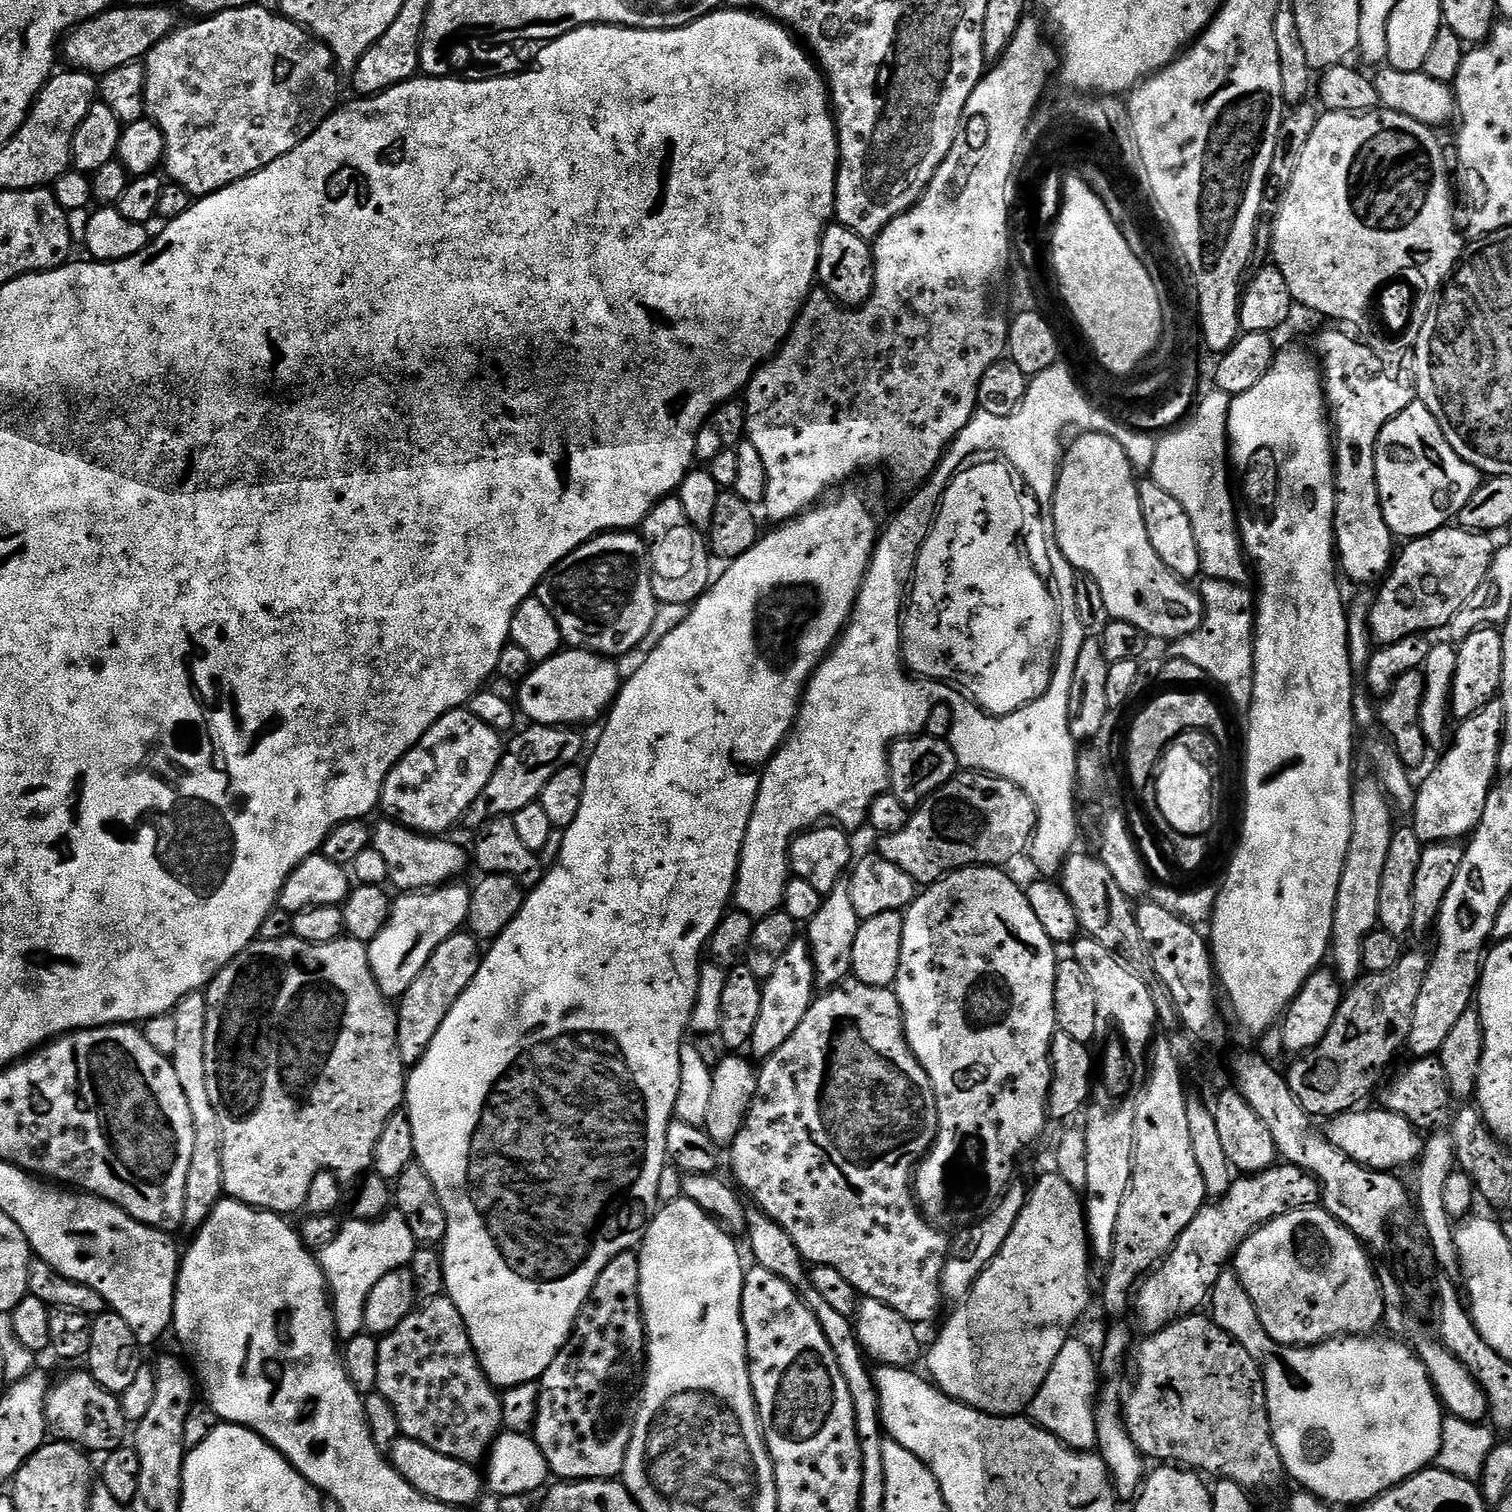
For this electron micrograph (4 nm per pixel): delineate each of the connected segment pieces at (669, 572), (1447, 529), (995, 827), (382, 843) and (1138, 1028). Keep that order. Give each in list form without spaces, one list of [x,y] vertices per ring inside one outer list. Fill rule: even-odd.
[[[679,495],[666,496],[655,504],[644,519],[642,535],[648,545],[648,562],[652,565],[652,585],[657,601],[660,604],[695,604],[700,595],[708,591],[714,571],[708,565],[710,549],[705,537],[690,526]]]
[[[1445,526],[1428,536],[1417,536],[1409,539],[1404,549],[1399,549],[1394,563],[1387,576],[1379,585],[1380,593],[1376,596],[1372,608],[1367,609],[1368,630],[1377,645],[1387,646],[1401,642],[1403,639],[1421,634],[1431,634],[1435,628],[1447,629],[1448,623],[1462,610],[1466,598],[1482,586],[1482,578],[1490,570],[1490,562],[1494,558],[1498,544],[1486,532],[1474,532],[1463,526]]]
[[[979,770],[961,771],[909,815],[906,826],[889,836],[880,836],[878,854],[906,870],[917,885],[927,886],[949,872],[973,866],[1008,866],[1015,856],[1024,856],[1036,829],[1034,802],[1017,784],[1003,776]]]
[[[381,819],[380,825],[375,825],[372,833],[371,847],[382,854],[386,862],[388,879],[393,889],[401,893],[423,892],[441,887],[460,878],[460,875],[470,868],[470,852],[460,844],[448,840],[452,838],[437,838],[427,834],[417,834],[411,828],[404,828],[394,820]]]
[[[1077,939],[1071,945],[1070,951],[1072,951],[1070,952],[1071,959],[1076,960],[1078,966],[1082,966],[1082,970],[1086,970],[1086,975],[1090,977],[1090,982],[1094,985],[1101,1025],[1117,1024],[1121,1032],[1119,1035],[1128,1051],[1129,1061],[1136,1066],[1147,1065],[1150,1049],[1157,1035],[1155,1032],[1158,1032],[1154,998],[1148,989],[1148,981],[1143,980],[1127,964],[1123,964],[1117,956],[1110,954],[1110,950],[1106,950],[1106,946],[1102,946],[1102,942],[1097,940]]]

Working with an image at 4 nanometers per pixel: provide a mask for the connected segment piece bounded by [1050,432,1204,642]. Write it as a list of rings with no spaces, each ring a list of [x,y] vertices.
[[[1080,432],[1073,444],[1065,447],[1060,461],[1060,473],[1052,501],[1052,530],[1060,553],[1068,559],[1077,573],[1092,575],[1102,590],[1102,599],[1109,617],[1138,626],[1145,637],[1163,642],[1182,639],[1200,628],[1204,618],[1204,603],[1199,591],[1189,581],[1182,579],[1150,546],[1146,522],[1140,505],[1140,489],[1126,450],[1114,437],[1104,433]]]

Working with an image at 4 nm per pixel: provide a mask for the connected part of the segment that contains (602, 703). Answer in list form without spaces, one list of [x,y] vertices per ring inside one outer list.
[[[587,648],[561,650],[548,660],[541,660],[519,681],[518,708],[529,716],[532,724],[559,724],[581,726],[587,720],[596,720],[609,711],[610,705],[622,687],[622,675],[616,669],[617,661]]]

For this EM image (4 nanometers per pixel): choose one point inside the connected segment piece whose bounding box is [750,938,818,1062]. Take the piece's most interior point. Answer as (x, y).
(788, 993)

